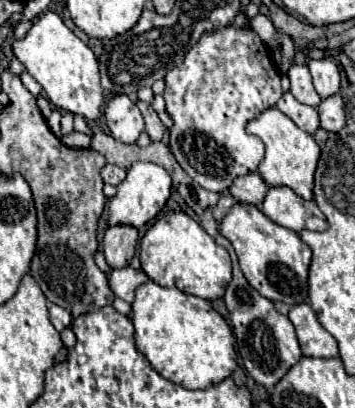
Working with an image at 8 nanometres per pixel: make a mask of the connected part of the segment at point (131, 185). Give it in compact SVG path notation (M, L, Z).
M137 161L133 163L133 167L127 171L125 181L121 181L117 185L117 195L109 199L109 207L107 207L107 225L131 225L131 227L141 227L147 221L151 221L167 203L171 195L171 177L169 173L155 165L155 163L143 163Z

